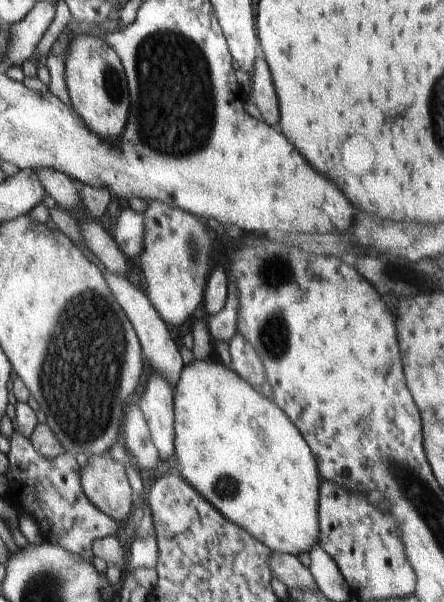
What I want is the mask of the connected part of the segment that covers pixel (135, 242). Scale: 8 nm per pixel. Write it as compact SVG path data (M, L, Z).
M124 209L114 225L113 238L127 258L138 257L143 249L143 214Z

